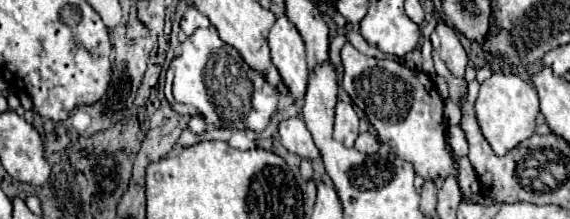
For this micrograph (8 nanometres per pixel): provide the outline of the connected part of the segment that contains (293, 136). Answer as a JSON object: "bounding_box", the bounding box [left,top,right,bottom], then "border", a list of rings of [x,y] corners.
{"bounding_box":[278,117,320,159],"border":[[[294,117],[294,119],[286,119],[278,125],[278,137],[280,137],[280,143],[300,155],[300,157],[306,157],[306,159],[318,159],[320,157],[320,151],[318,147],[314,145],[312,141],[312,135],[310,131],[306,129],[304,121],[300,117]]]}

